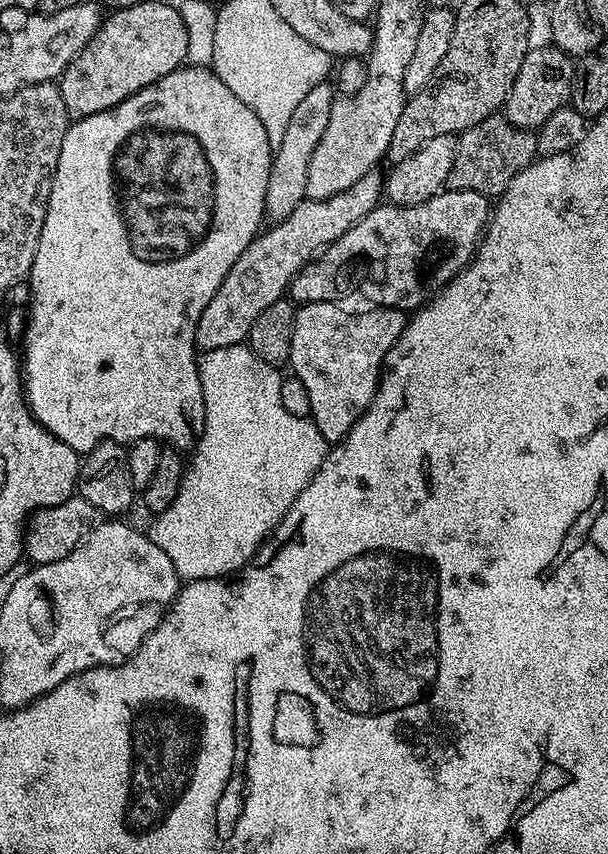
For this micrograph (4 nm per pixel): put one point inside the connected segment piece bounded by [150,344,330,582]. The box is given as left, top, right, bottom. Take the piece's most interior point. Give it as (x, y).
(254, 458)

